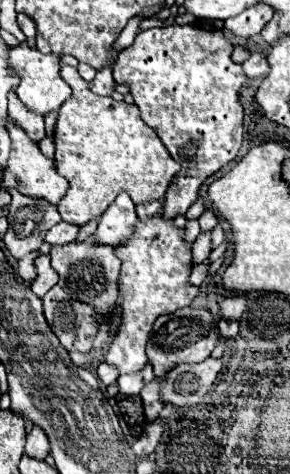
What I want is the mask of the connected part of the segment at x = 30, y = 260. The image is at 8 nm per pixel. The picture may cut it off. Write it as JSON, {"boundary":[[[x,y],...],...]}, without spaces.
{"boundary":[[[33,251],[33,253],[25,255],[25,259],[21,259],[21,261],[19,261],[19,267],[17,267],[17,273],[19,273],[25,281],[29,281],[29,283],[35,281],[35,259],[37,259],[37,257],[39,257],[39,251]]]}

